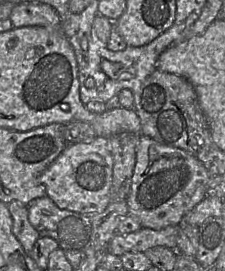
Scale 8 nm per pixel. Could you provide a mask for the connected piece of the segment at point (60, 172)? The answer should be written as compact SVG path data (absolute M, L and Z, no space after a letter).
M95 137L88 142L68 144L40 174L38 182L45 186L46 196L58 208L92 216L103 212L111 203L112 176L113 157L108 138Z

